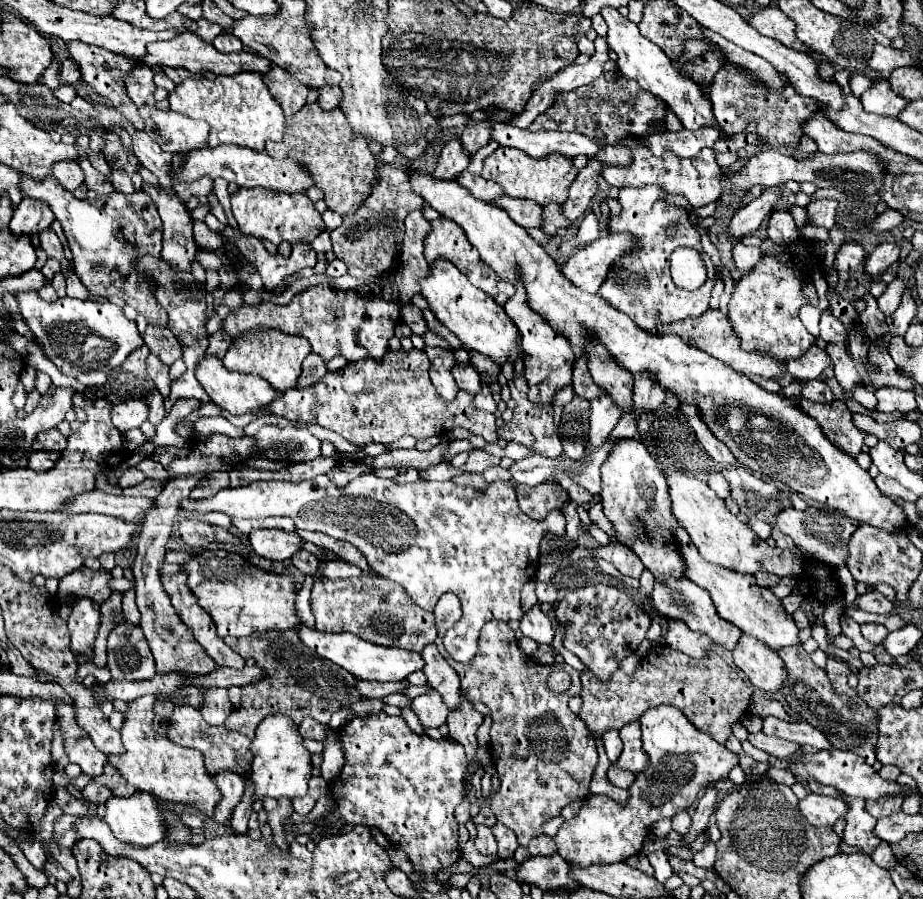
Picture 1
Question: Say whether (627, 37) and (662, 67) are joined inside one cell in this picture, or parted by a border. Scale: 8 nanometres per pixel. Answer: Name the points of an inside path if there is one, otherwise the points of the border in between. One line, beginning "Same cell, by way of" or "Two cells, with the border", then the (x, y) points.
Same cell, by way of (659, 71)

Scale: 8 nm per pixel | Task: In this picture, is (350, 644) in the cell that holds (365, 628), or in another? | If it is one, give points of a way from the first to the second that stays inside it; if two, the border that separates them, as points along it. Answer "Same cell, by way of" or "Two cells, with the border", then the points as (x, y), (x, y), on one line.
Two cells, with the border (314, 626), (314, 628), (322, 632), (336, 634), (349, 632), (365, 641), (369, 641), (369, 643), (413, 650), (415, 653), (421, 654)

